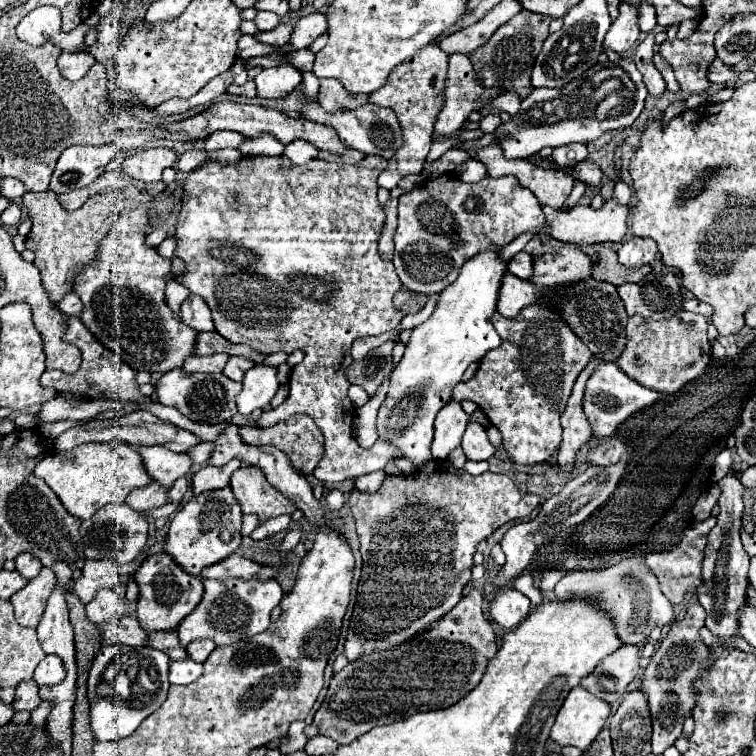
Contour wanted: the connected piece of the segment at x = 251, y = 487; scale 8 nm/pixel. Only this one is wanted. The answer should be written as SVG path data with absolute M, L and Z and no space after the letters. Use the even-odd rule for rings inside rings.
M241 467L231 477L231 489L243 513L255 513L259 519L291 515L295 505L283 497L257 467Z

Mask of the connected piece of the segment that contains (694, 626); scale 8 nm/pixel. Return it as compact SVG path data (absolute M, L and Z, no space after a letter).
M693 603L681 621L673 621L669 625L669 633L659 641L655 655L645 667L641 679L641 691L647 697L647 707L653 721L653 737L651 747L653 753L663 753L681 737L681 727L685 717L693 715L697 705L695 681L711 667L711 647L705 645L699 637L701 627L705 625L705 609L699 603Z

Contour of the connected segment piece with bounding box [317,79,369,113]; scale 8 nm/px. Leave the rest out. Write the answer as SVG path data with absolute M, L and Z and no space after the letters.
M321 79L317 103L329 113L333 109L357 109L357 107L365 105L367 99L369 99L367 95L347 93L345 87L341 85L341 81L337 81L337 79Z

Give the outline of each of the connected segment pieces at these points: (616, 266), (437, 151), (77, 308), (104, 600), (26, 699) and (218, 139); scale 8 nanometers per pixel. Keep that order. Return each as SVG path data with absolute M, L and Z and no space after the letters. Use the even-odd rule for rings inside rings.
M603 249L599 251L599 259L597 259L597 267L599 267L599 281L607 281L613 283L615 287L623 285L623 283L639 283L645 275L651 273L651 265L645 265L641 269L627 269L617 261L617 253L613 249Z
M446 138L441 141L434 141L431 149L426 158L426 164L432 163L435 159L438 159L446 153L449 149L453 148L456 145L457 141L452 138Z
M73 291L65 293L65 295L63 295L63 299L61 299L57 305L59 305L59 309L61 309L63 313L67 313L67 315L79 315L79 313L81 313L81 309L83 309L81 299L79 299Z
M101 589L101 593L97 593L87 603L87 617L93 623L119 621L123 615L125 615L125 603L115 589Z
M33 679L21 681L15 689L15 701L13 701L15 711L33 711L39 703L41 703L39 685L35 685Z
M217 131L217 133L213 133L213 135L209 135L209 137L205 139L205 151L225 149L225 147L239 149L245 141L247 141L247 137L243 137L241 133L233 133L233 131Z

